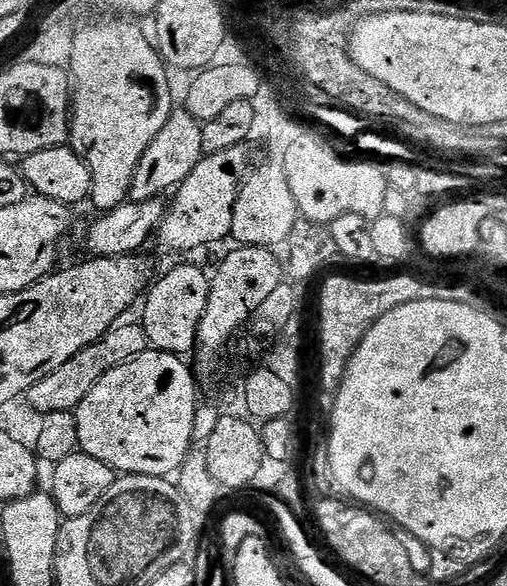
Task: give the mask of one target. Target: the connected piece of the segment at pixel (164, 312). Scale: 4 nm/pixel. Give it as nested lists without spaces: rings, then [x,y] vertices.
[[[182,263],[179,267],[172,268],[167,275],[162,275],[159,279],[157,276],[153,280],[141,304],[143,307],[140,316],[146,342],[153,350],[179,357],[189,356],[195,350],[200,317],[204,317],[204,309],[208,305],[210,281],[209,274],[205,275],[200,268],[193,267],[190,263]]]

